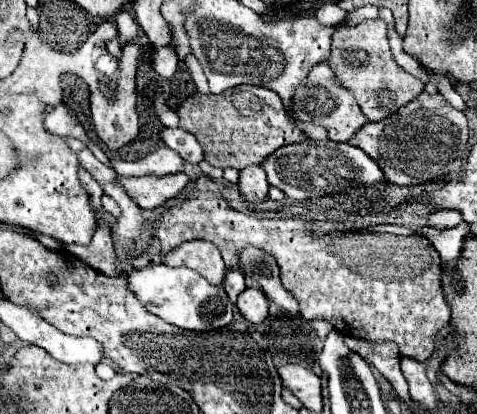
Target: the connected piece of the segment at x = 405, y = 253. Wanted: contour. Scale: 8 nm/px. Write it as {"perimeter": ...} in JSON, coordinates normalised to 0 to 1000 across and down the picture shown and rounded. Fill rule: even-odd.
{"perimeter":[[[417,425],[409,435],[409,449],[405,449],[405,469],[379,488],[379,493],[367,493],[358,498],[350,512],[342,512],[338,522],[329,522],[325,541],[321,541],[321,560],[317,560],[317,589],[312,599],[304,599],[304,609],[287,623],[275,628],[279,647],[300,647],[300,643],[312,643],[312,638],[333,638],[338,633],[338,614],[342,609],[354,609],[363,604],[363,594],[375,594],[392,580],[434,580],[442,589],[451,589],[476,638],[476,647],[497,647],[501,652],[501,604],[514,594],[514,589],[526,589],[526,594],[543,594],[551,604],[560,604],[564,614],[572,614],[585,633],[585,647],[589,647],[589,681],[597,691],[597,700],[627,729],[627,744],[631,744],[631,763],[644,768],[644,773],[660,773],[660,768],[677,768],[686,778],[694,778],[706,797],[715,797],[719,812],[740,812],[740,816],[757,816],[757,821],[774,821],[774,826],[828,826],[836,841],[832,841],[832,860],[836,865],[866,865],[866,870],[878,870],[878,874],[891,874],[904,865],[912,836],[916,836],[916,802],[925,792],[933,792],[941,783],[941,739],[929,720],[929,705],[925,705],[925,623],[916,614],[916,604],[908,599],[908,589],[895,580],[895,575],[878,575],[874,565],[862,565],[862,570],[824,570],[824,565],[786,565],[786,560],[736,560],[736,565],[711,565],[711,560],[694,560],[694,565],[681,565],[681,570],[652,570],[652,546],[656,536],[644,531],[639,522],[631,527],[568,527],[568,531],[556,531],[556,527],[535,527],[535,522],[518,522],[509,512],[497,512],[488,507],[463,473],[455,444],[438,430],[438,425]]]}

